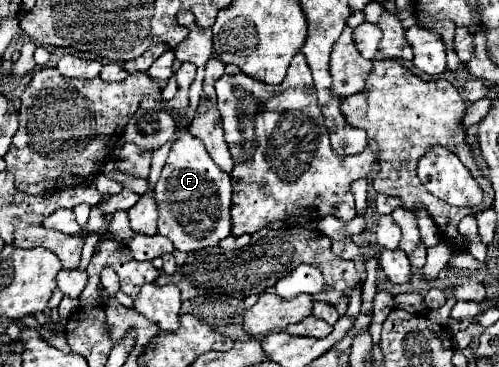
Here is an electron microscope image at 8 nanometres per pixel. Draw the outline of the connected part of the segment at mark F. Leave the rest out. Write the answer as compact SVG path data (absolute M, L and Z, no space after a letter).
M183 62L175 74L179 84L177 96L171 100L159 100L161 108L169 112L177 122L177 140L171 144L171 152L153 190L153 198L157 200L159 208L159 234L167 236L181 252L217 246L231 234L231 176L213 164L201 140L197 140L189 128L183 126L185 112L189 110L189 86L195 80L195 72L197 68L193 62Z

